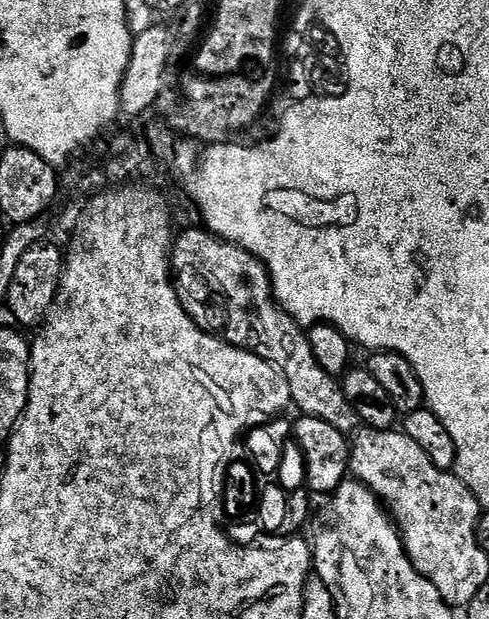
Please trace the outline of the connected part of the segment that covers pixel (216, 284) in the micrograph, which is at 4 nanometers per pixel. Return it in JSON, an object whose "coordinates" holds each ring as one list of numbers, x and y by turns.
{"coordinates":[[198,227,179,230,170,249,174,288,190,320,200,330,217,335,241,351,252,352,284,373,293,406,298,406,302,415,320,417,320,421,328,421,328,425,347,433,357,432,360,420,356,409,342,392,341,382,320,369,309,334,275,299,266,266,243,247]]}

